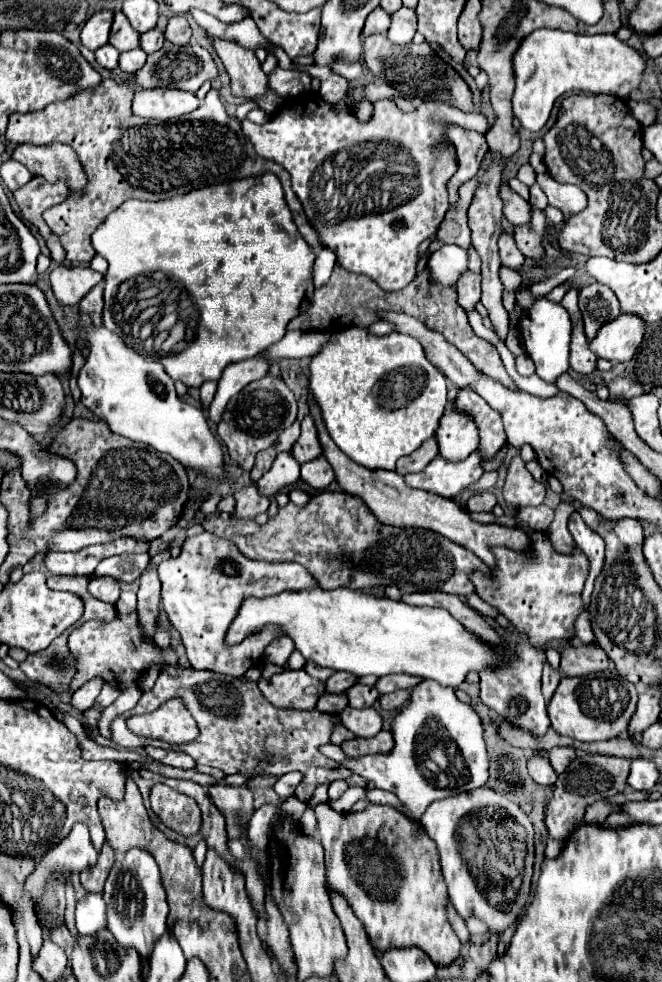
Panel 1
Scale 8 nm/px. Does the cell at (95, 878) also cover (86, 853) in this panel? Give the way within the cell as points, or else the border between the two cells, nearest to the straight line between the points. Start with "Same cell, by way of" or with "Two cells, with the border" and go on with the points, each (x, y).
Two cells, with the border (80, 873), (82, 870), (93, 868), (96, 865), (99, 856), (99, 851)

